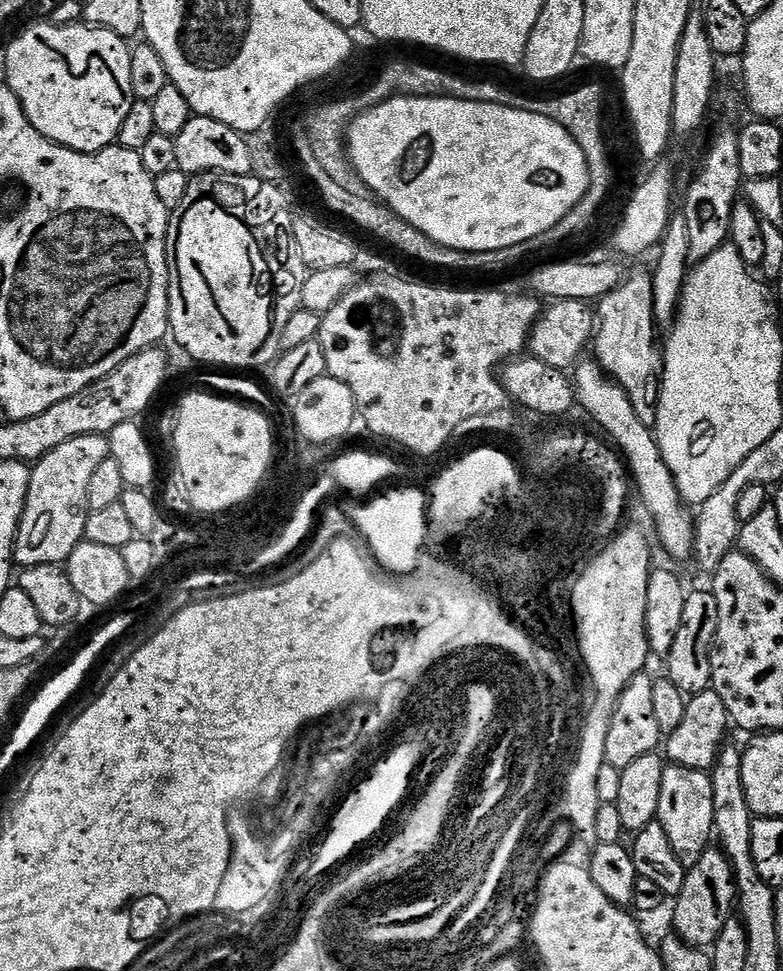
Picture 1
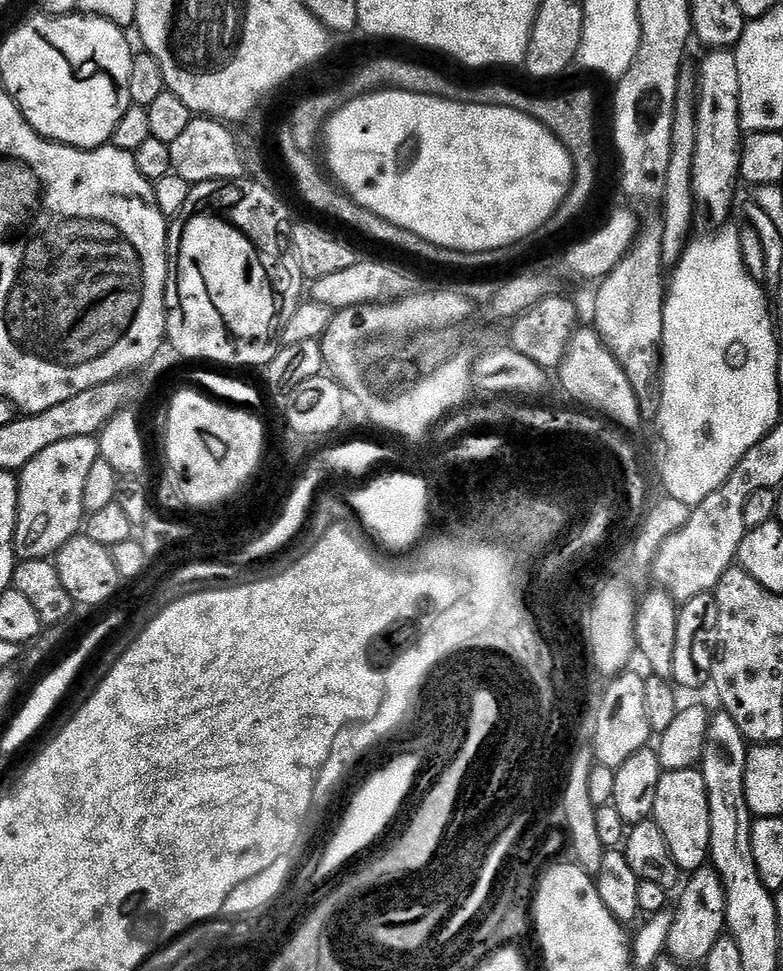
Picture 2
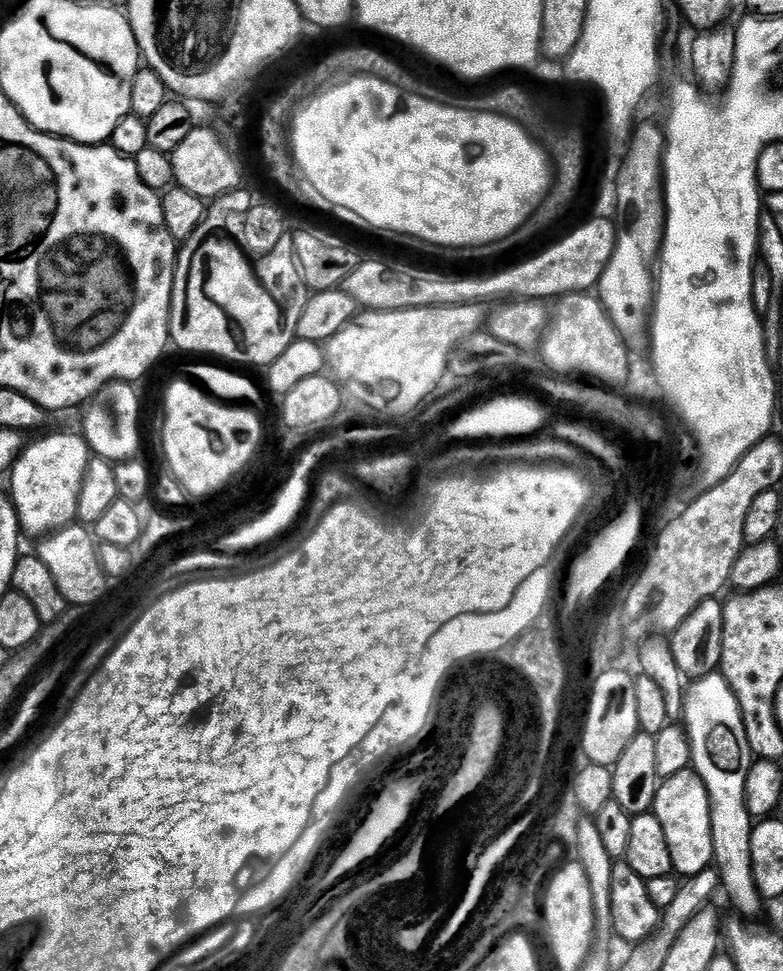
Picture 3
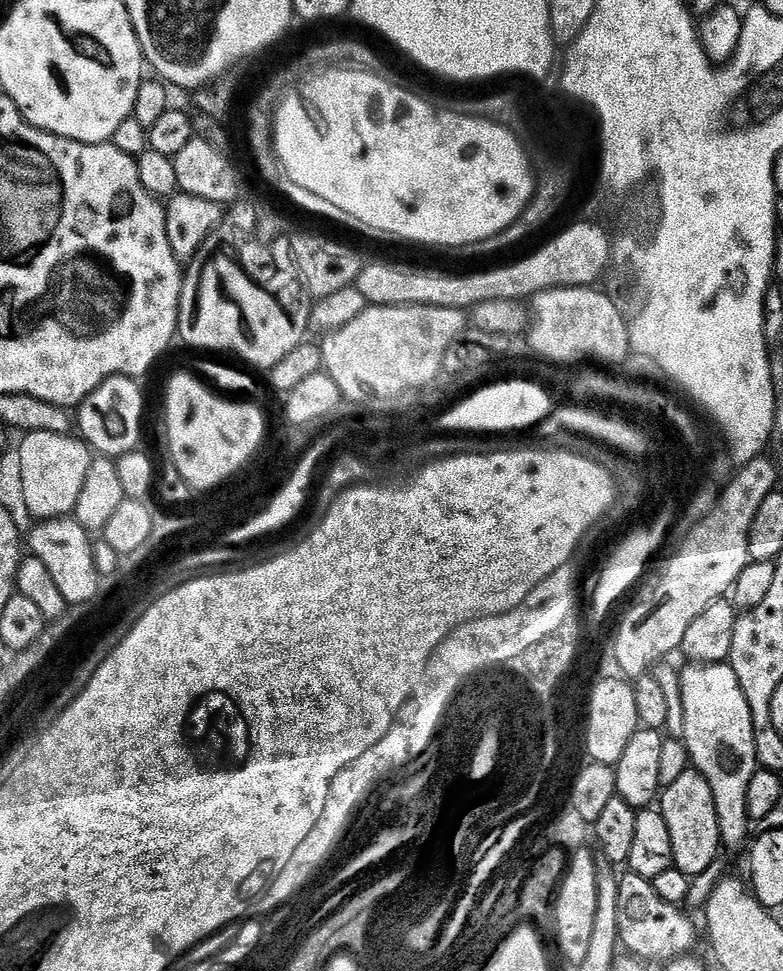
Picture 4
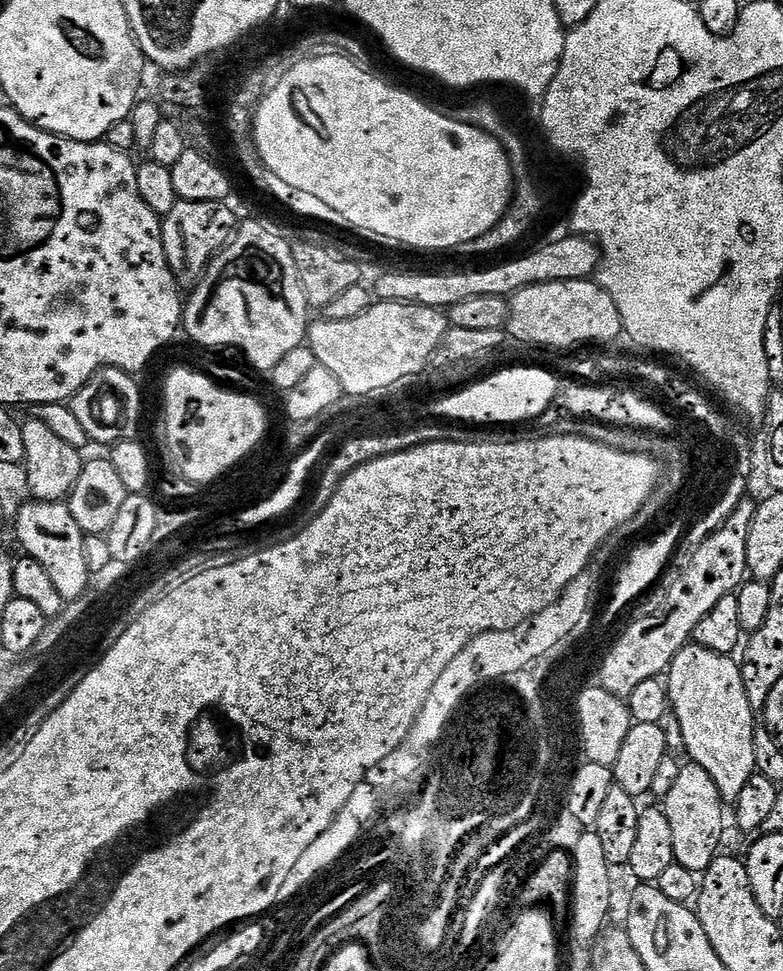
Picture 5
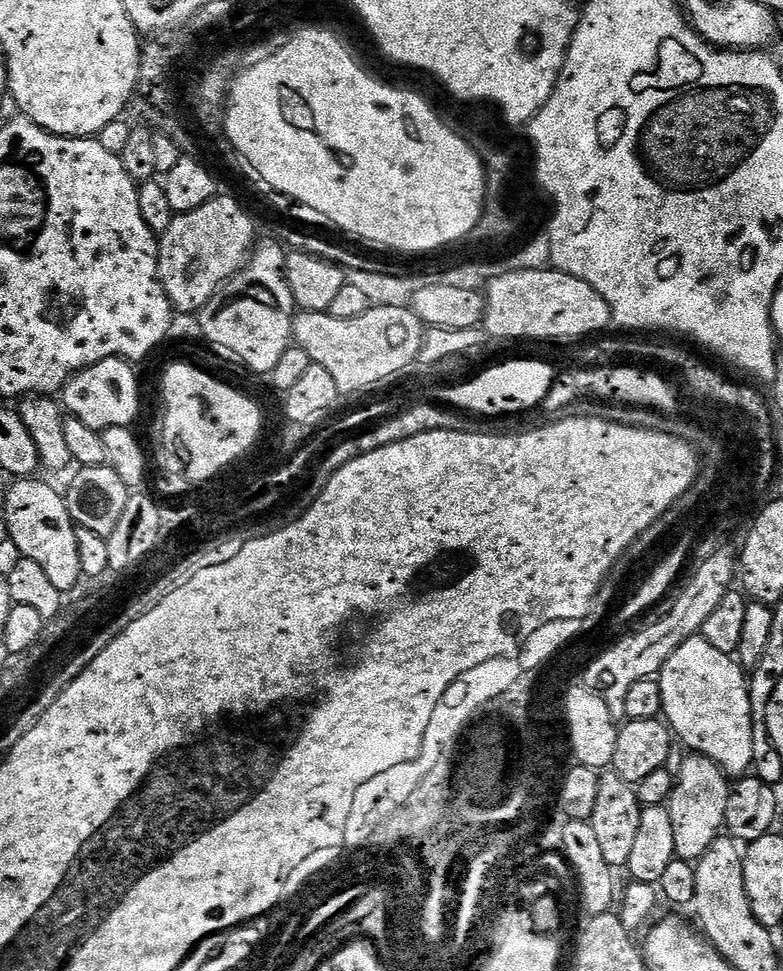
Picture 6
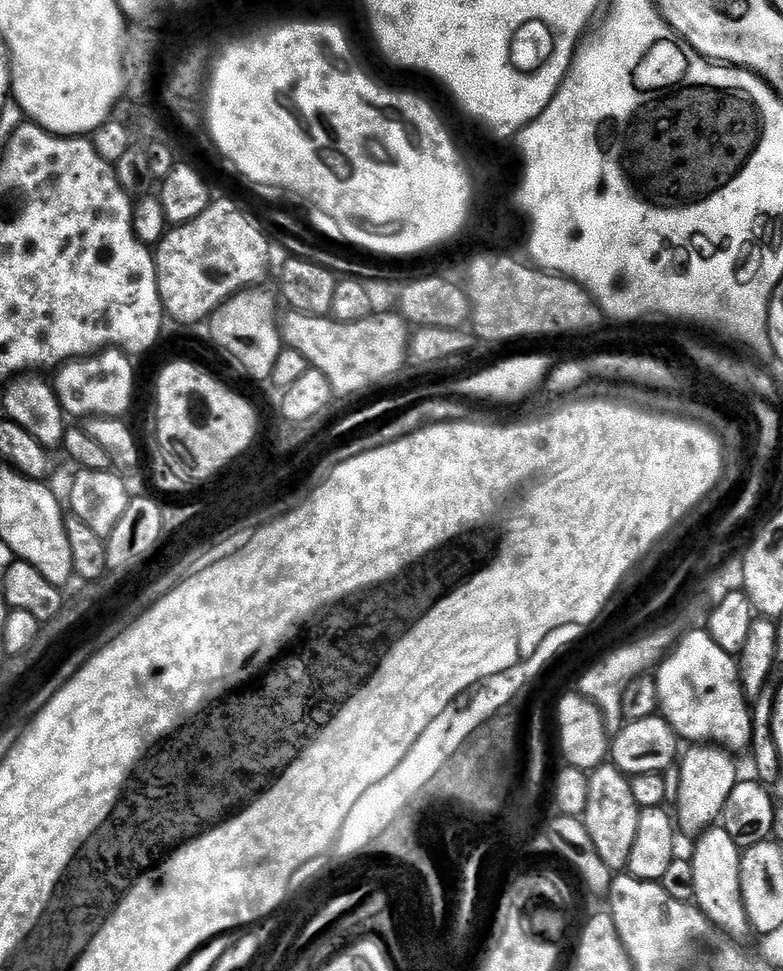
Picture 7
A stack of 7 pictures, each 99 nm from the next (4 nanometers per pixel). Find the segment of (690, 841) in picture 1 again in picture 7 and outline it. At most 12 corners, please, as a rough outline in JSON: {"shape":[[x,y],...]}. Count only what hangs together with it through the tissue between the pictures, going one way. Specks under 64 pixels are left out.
{"shape":[[731,751],[683,753],[674,819],[699,834],[719,821],[738,773]]}

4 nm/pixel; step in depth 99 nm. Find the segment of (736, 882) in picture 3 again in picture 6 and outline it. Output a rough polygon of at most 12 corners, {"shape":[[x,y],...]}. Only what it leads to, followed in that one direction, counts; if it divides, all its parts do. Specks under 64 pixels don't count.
{"shape":[[703,635],[658,679],[675,739],[743,777],[749,677]]}

